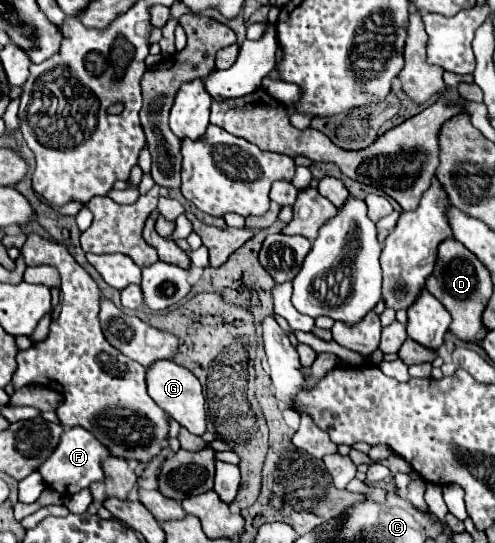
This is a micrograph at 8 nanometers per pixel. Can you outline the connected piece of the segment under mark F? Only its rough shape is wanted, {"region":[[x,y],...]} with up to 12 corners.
{"region":[[81,427],[63,433],[39,467],[51,489],[75,495],[103,479],[109,451]]}

